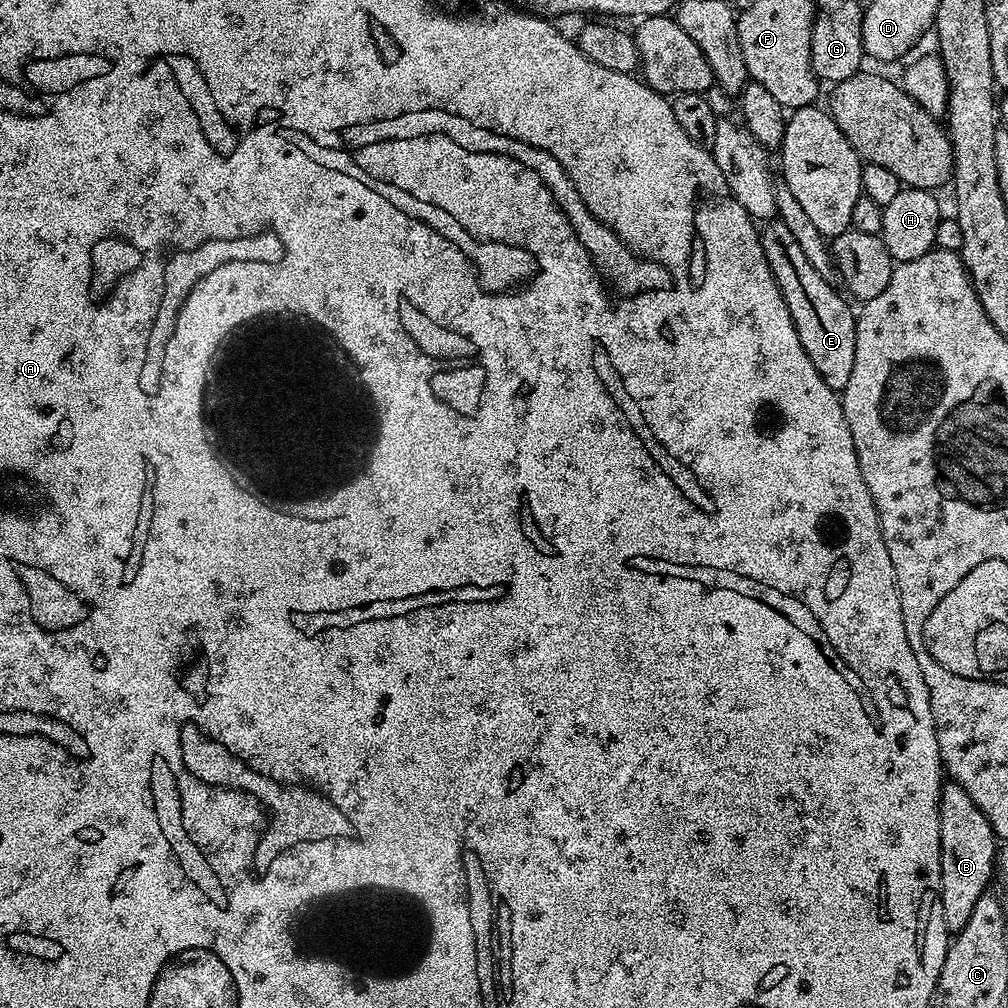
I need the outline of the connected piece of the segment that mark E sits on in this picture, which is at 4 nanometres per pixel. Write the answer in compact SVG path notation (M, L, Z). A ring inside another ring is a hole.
M777 218L767 221L759 229L759 234L762 250L766 254L770 270L778 282L780 293L790 310L790 318L794 322L798 338L802 342L810 362L814 362L818 374L822 374L826 386L842 390L846 386L846 382L850 382L850 373L854 371L854 342L856 341L856 316L854 312L848 309L847 302L828 285L829 281L826 277L818 274L818 270L814 270L814 266L810 266L806 254L802 254L802 246L798 246L794 234L781 220Z

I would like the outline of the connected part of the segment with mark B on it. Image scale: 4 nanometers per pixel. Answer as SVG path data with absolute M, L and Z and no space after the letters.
M945 783L940 790L940 901L942 922L946 922L949 933L960 932L970 922L974 902L989 891L997 864L998 837L988 819L962 786Z

